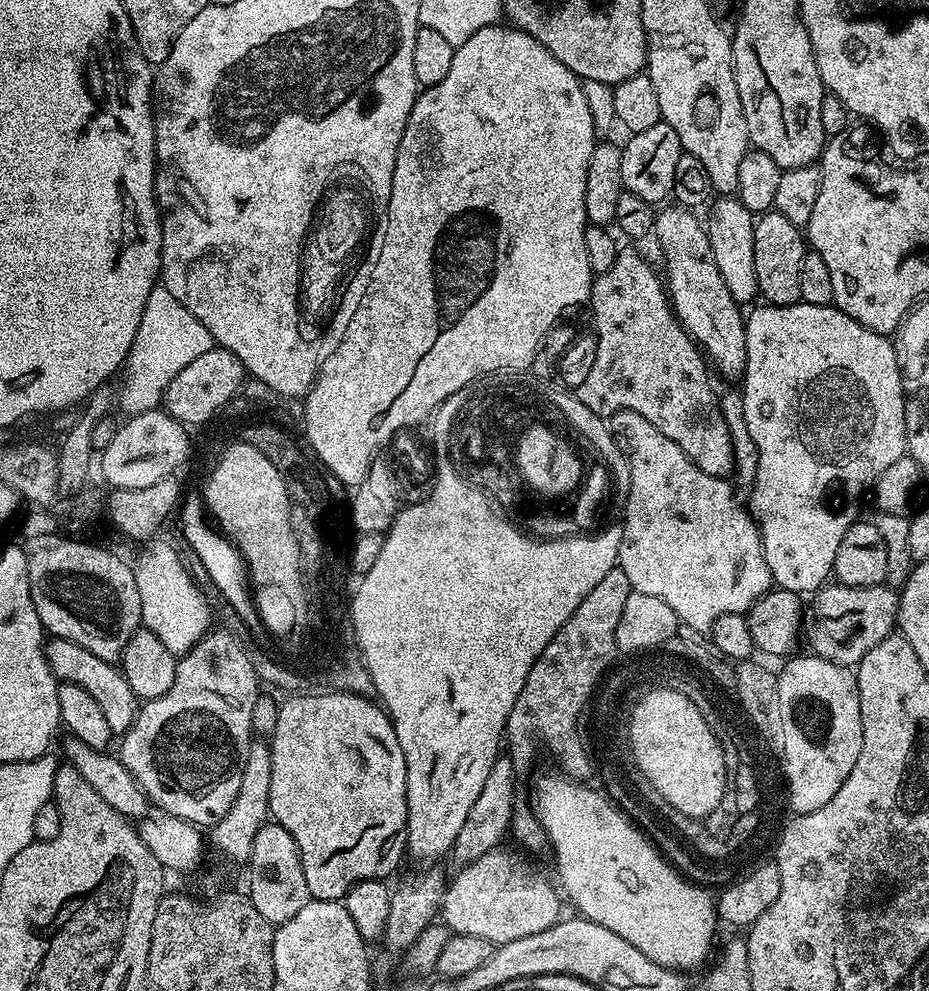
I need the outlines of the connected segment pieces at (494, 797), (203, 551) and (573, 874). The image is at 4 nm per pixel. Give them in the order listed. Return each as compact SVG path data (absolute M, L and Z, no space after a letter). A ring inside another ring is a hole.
M507 754L497 756L494 766L490 766L490 775L478 793L474 806L470 806L470 814L466 817L466 826L458 833L450 853L452 868L464 868L468 863L474 862L488 851L499 849L504 843L504 835L509 835L512 826L512 808L515 806L518 793L516 793L516 780L512 777L514 765L512 757Z
M185 495L178 510L182 534L191 550L200 560L211 582L226 600L228 604L226 606L244 621L245 626L247 626L251 633L255 634L256 631L263 629L263 624L260 621L255 601L247 586L247 568L240 556L240 552L233 547L231 541L227 537L224 537L215 527L212 527L212 529L206 524L207 514L206 505L199 495Z
M551 770L545 776L540 776L536 780L536 800L534 799L534 811L536 819L539 820L544 828L544 834L547 843L552 844L552 848L556 851L556 872L560 875L559 887L562 889L563 895L572 899L572 904L577 908L579 915L585 920L593 920L598 922L598 926L606 926L606 930L614 930L614 934L618 934L618 938L626 938L626 942L630 942L630 946L634 946L634 950L642 950L642 954L646 954L646 958L650 958L650 962L658 962L658 966L663 968L675 968L677 970L689 970L688 968L696 968L708 956L708 951L712 948L712 939L716 936L716 928L718 929L718 917L716 915L716 900L707 891L707 887L692 883L691 880L685 878L673 867L671 863L662 855L659 848L630 820L625 816L620 808L613 803L607 795L595 792L592 788L587 788L587 783L581 782L579 779L573 778L559 770Z

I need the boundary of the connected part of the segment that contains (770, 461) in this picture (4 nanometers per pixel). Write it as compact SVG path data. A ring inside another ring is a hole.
M803 302L798 304L791 304L790 306L778 306L777 304L765 303L764 308L753 307L747 313L744 321L744 329L746 330L746 370L742 377L742 395L744 397L744 417L746 418L746 430L750 430L750 438L754 438L754 446L758 450L758 474L756 475L755 484L751 485L750 492L752 492L752 508L750 504L750 512L756 522L756 527L760 529L760 541L762 542L762 550L766 558L766 566L770 566L770 574L772 575L772 583L777 588L785 588L797 594L815 593L817 590L824 587L826 581L832 576L832 567L834 566L834 554L838 554L838 546L842 543L842 538L846 538L846 530L850 530L850 526L855 524L860 512L860 499L864 496L864 491L871 489L886 469L892 465L893 462L898 462L898 458L906 455L908 446L908 435L906 434L906 414L904 409L906 407L906 393L903 388L903 380L900 377L898 368L898 359L895 358L895 346L893 341L887 335L870 330L866 326L862 326L858 322L854 322L854 318L850 318L841 308L837 308L832 304L823 304L822 306L814 306L813 304L805 304Z

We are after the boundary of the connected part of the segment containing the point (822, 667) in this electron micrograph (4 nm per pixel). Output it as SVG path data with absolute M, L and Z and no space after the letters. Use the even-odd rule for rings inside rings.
M793 655L778 672L778 714L780 747L786 750L788 776L792 776L794 806L791 811L813 812L850 778L858 754L862 754L862 714L858 702L855 671L847 664L835 664L821 656Z

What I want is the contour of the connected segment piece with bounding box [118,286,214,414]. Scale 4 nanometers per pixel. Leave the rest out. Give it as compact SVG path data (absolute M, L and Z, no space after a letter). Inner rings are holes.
M162 286L152 288L150 298L146 298L142 322L138 322L138 334L134 334L132 349L122 369L124 381L120 384L120 392L118 388L119 407L121 404L128 414L157 411L174 376L213 346L210 330L206 330L170 290Z

